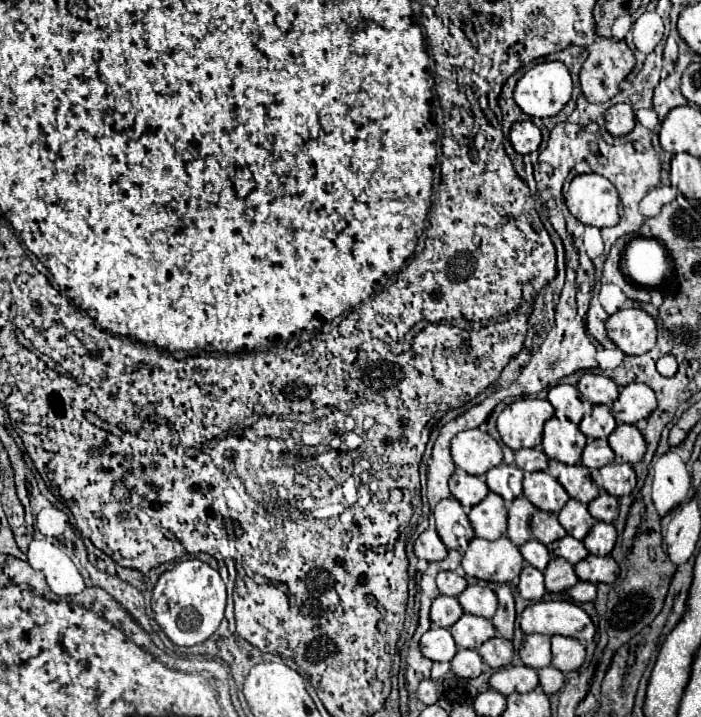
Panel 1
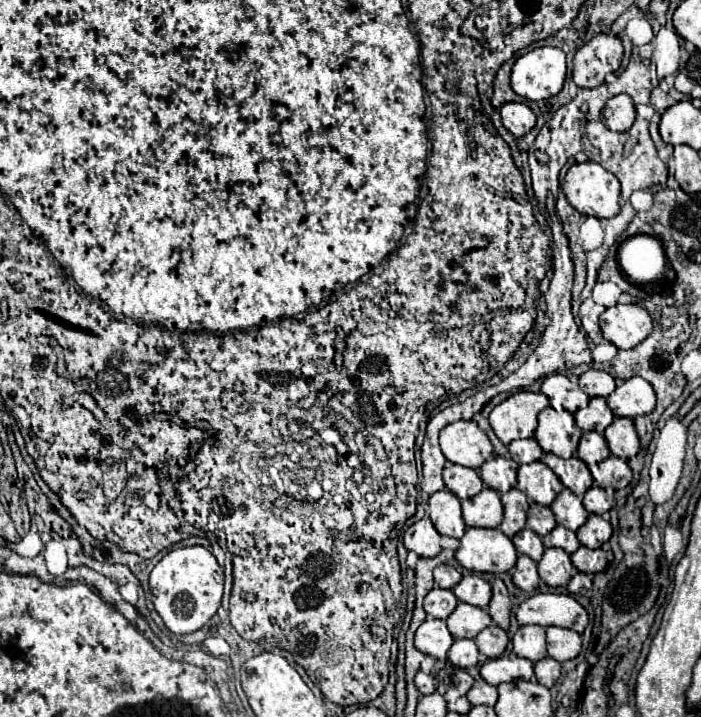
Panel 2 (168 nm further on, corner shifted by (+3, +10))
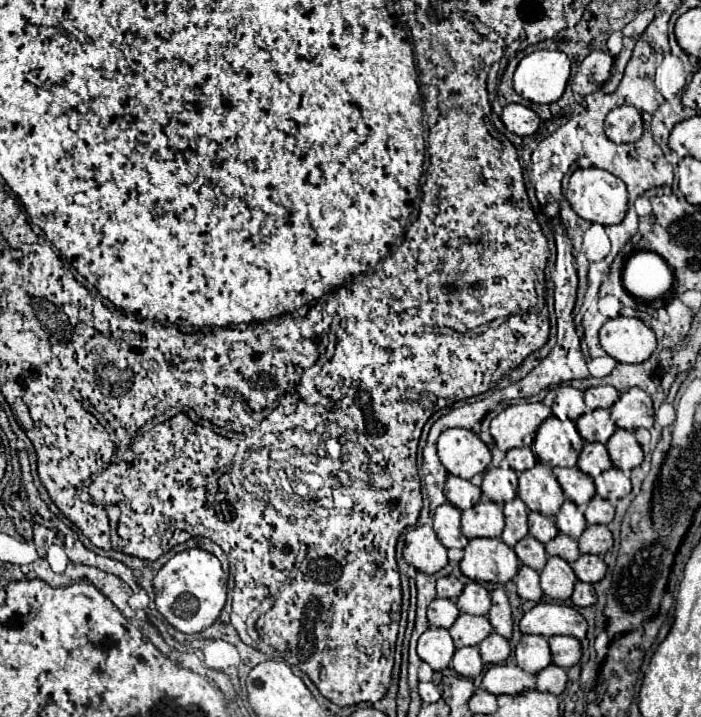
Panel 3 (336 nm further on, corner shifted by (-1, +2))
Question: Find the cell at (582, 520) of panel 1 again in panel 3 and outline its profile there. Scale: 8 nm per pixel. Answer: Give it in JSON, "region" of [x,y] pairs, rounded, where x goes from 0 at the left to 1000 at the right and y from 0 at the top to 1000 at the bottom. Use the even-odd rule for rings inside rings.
{"region":[[[806,699],[797,710],[797,715],[792,718],[792,729],[795,729],[795,738],[817,752],[823,752],[835,735],[837,735],[837,727],[835,727],[835,718],[832,713],[815,702],[815,699]]]}

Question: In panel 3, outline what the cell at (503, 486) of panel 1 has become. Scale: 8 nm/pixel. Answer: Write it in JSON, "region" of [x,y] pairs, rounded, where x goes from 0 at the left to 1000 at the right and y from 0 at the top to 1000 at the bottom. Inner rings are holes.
{"region":[[[706,651],[689,660],[686,685],[709,704],[732,699],[738,693],[738,660],[729,651]]]}

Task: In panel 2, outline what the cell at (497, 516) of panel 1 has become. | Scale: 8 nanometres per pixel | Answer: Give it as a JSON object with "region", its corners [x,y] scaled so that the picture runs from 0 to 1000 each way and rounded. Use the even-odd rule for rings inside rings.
{"region":[[[692,679],[683,690],[658,699],[658,707],[669,735],[709,735],[718,727],[718,702],[706,682]]]}

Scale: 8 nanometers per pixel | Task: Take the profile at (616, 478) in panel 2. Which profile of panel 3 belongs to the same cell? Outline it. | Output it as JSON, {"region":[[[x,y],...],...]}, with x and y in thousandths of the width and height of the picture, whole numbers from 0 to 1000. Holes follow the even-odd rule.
{"region":[[[872,651],[869,657],[857,660],[852,668],[849,668],[849,685],[863,693],[866,699],[872,702],[880,702],[886,693],[897,690],[900,685],[900,671],[894,665],[894,660],[889,660],[886,654],[880,651]]]}

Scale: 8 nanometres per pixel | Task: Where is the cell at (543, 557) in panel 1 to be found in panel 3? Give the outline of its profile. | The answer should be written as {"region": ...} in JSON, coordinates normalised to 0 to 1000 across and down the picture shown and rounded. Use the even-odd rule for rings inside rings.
{"region":[[[752,746],[746,749],[735,763],[732,763],[735,774],[740,777],[740,782],[763,796],[772,796],[780,785],[780,771],[777,771],[777,763],[775,757],[769,757],[763,749]]]}

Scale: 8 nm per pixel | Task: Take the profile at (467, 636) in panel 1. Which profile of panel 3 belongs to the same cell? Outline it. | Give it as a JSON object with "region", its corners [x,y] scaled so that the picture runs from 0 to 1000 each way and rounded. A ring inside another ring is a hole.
{"region":[[[655,855],[652,866],[641,874],[641,883],[652,905],[666,902],[666,900],[683,900],[700,880],[703,874],[692,858],[680,861],[669,855]]]}

